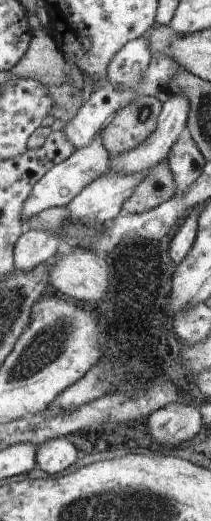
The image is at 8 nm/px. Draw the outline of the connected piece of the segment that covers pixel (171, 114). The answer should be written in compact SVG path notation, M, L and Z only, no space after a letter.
M173 95L164 103L161 110L160 121L157 130L142 145L111 156L110 167L107 173L138 173L148 167L154 167L156 163L165 161L169 157L170 150L178 141L178 135L184 131L188 119L190 101L188 97Z

